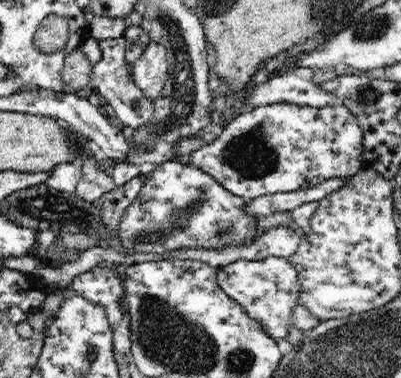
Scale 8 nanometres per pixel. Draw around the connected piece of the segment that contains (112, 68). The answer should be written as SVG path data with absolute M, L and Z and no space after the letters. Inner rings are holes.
M117 37L117 39L105 39L98 41L103 57L101 61L93 64L91 71L91 79L93 79L93 87L97 88L100 95L105 97L106 101L113 107L116 116L125 126L135 129L137 126L143 125L152 116L154 112L153 99L146 99L144 93L140 91L140 87L134 82L132 76L132 66L125 62L125 38Z

